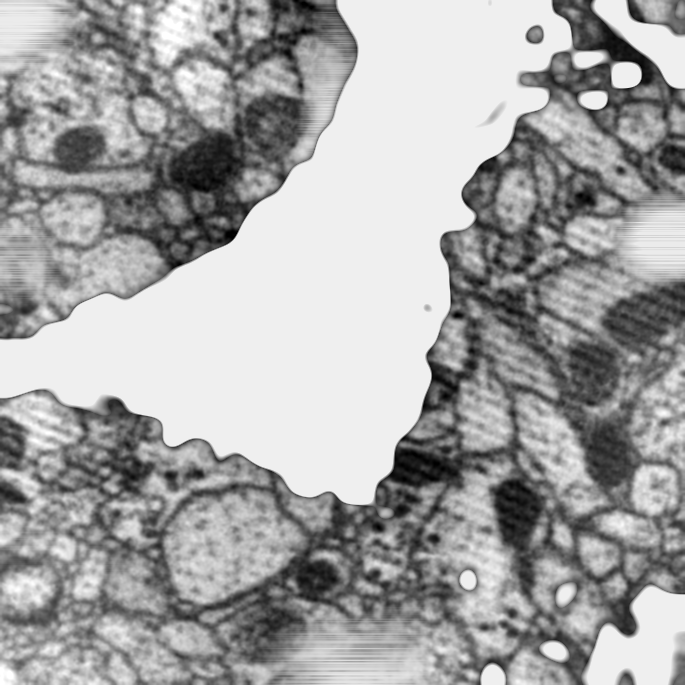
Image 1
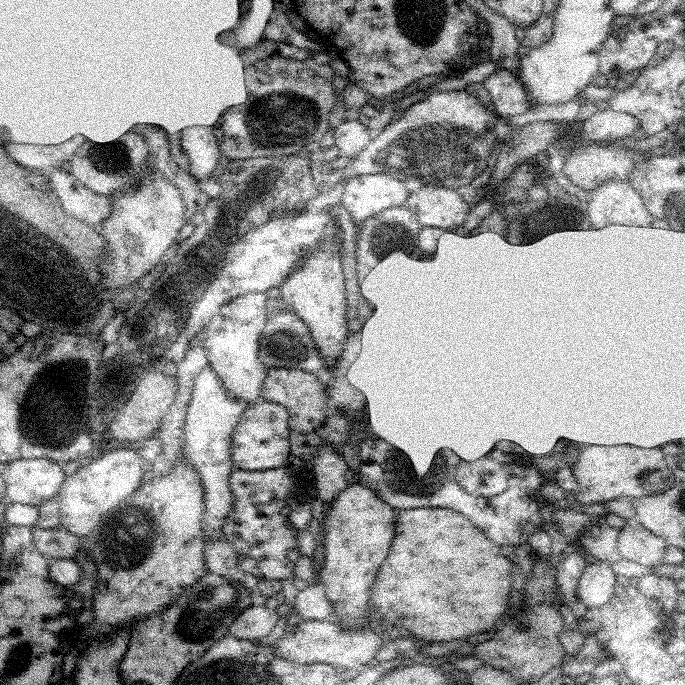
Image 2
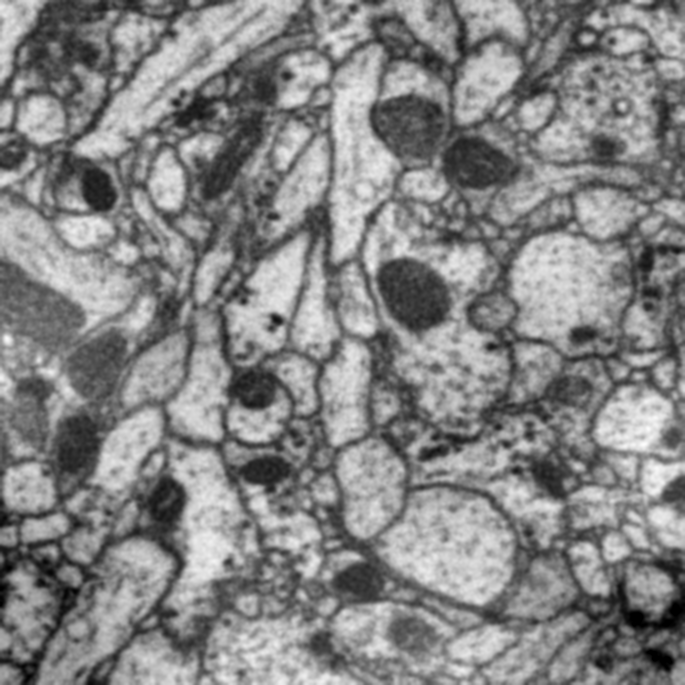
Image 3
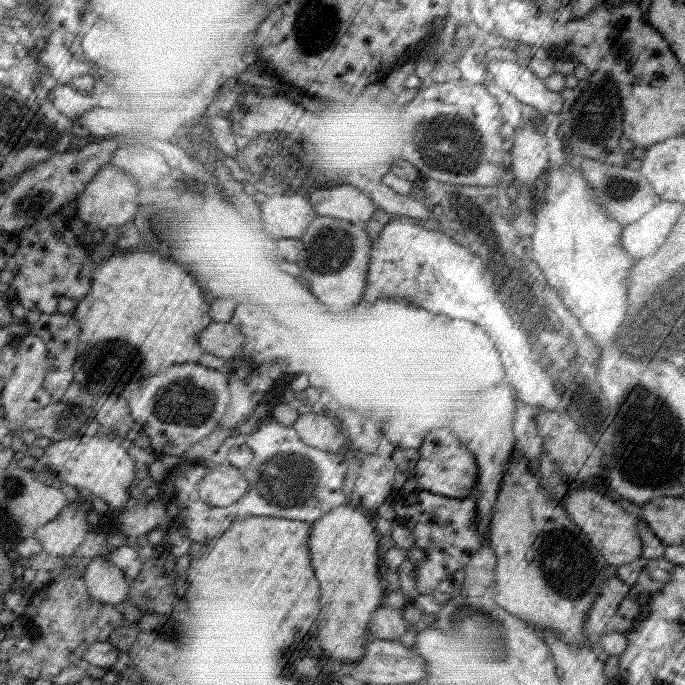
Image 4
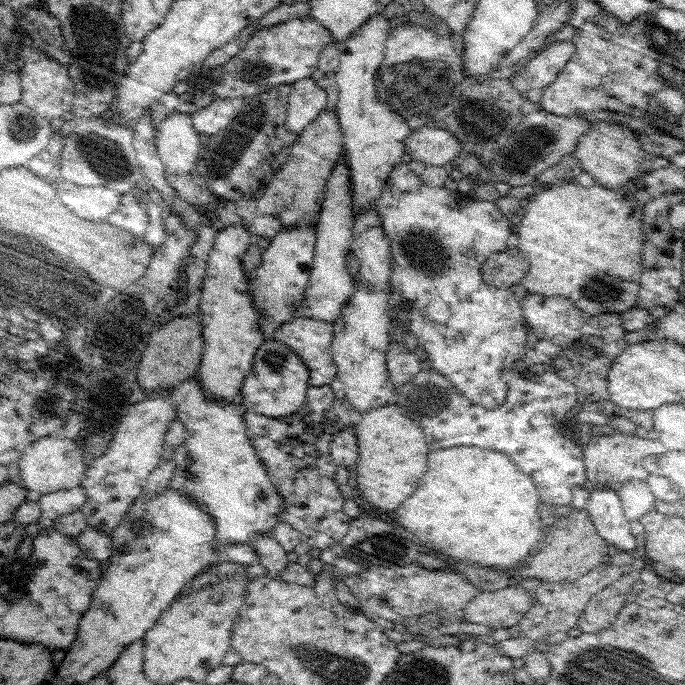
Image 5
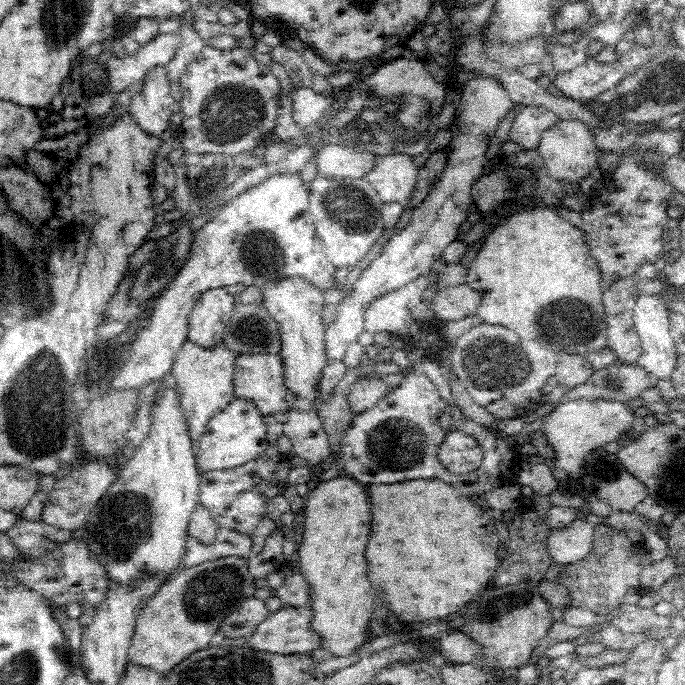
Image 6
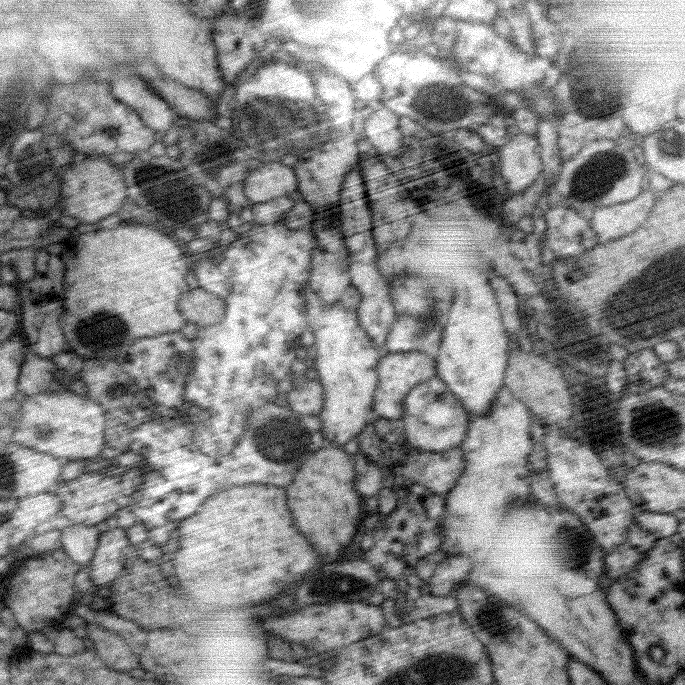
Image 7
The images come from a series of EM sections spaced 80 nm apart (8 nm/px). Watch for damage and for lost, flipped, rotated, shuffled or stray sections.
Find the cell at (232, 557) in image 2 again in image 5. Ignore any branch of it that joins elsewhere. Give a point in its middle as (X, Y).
(270, 554)

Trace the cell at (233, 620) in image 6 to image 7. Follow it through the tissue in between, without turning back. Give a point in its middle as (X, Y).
(427, 606)

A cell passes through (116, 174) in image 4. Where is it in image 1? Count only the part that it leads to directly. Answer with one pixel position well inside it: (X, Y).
(76, 218)

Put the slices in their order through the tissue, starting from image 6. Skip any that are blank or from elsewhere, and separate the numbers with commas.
6, 4, 2, 7, 5, 3, 1

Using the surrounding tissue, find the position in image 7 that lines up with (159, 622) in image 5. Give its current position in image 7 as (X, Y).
(556, 648)

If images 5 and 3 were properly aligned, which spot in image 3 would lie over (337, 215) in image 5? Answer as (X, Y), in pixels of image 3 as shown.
(322, 249)

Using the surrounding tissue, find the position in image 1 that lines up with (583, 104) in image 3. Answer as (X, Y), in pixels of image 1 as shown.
(101, 104)

